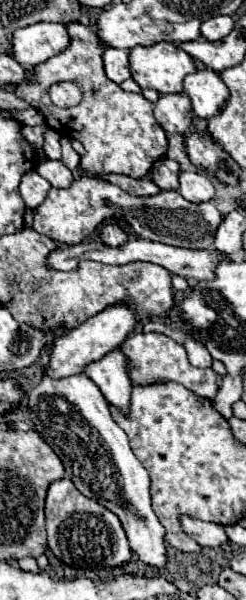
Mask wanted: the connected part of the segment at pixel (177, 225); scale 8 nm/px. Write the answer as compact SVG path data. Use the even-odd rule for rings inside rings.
M84 175L84 177L76 179L68 189L50 189L48 191L48 197L44 199L44 203L40 207L36 207L36 211L34 211L32 229L40 235L50 237L56 243L76 245L76 243L82 243L86 237L90 237L94 233L94 229L108 217L124 219L130 227L134 227L134 233L142 239L150 239L150 241L158 241L158 243L166 243L166 245L174 245L174 247L184 247L184 249L208 249L214 243L218 225L222 223L220 211L210 201L208 203L190 203L176 191L160 191L154 197L134 197L134 195L128 195L126 191L122 191L118 185L112 185L110 181L100 181L98 177Z

